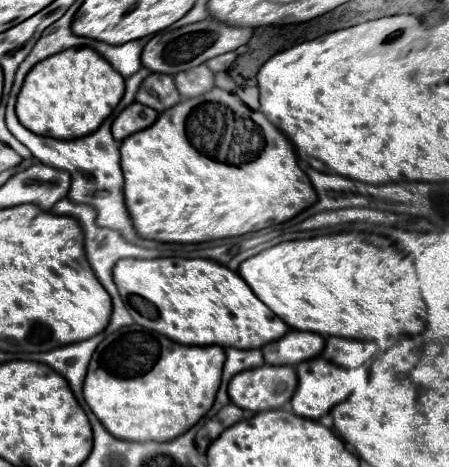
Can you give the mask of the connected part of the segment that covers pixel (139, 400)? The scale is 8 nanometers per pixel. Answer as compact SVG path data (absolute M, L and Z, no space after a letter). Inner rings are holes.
M168 345L156 365L140 377L116 377L94 357L84 379L84 399L100 423L118 439L170 441L200 421L214 403L220 387L224 349L220 345Z

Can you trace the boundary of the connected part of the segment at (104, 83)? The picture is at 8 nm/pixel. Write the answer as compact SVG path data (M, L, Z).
M90 47L60 51L32 67L18 93L16 115L24 127L54 139L78 139L94 133L124 95L124 77Z

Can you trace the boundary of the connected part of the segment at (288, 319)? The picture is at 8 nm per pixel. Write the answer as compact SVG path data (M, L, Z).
M342 231L312 239L284 241L246 259L238 273L262 303L266 303L280 319L284 319L286 325L298 331L380 341L398 339L402 333L404 337L416 335L424 331L426 325L426 305L418 291L412 257L400 253L388 237L376 233Z

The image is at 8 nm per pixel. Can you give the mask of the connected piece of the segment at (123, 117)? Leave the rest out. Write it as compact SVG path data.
M132 103L130 107L126 107L112 123L112 135L116 141L126 139L128 135L146 129L148 125L152 125L156 121L158 113L146 105L140 103Z

